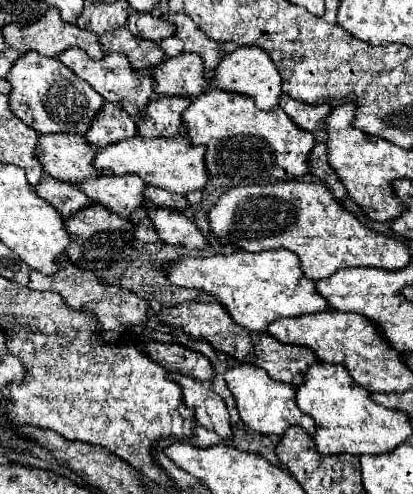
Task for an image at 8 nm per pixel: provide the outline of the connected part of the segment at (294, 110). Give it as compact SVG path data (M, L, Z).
M283 93L281 95L281 101L279 101L279 105L281 105L281 109L301 127L301 129L309 129L311 133L315 133L315 135L319 135L317 139L321 141L323 137L323 121L329 117L329 113L331 113L331 105L329 103L321 103L321 105L307 105L307 103L303 103L303 101L297 101L297 99L293 99L291 95L287 95L287 93Z

